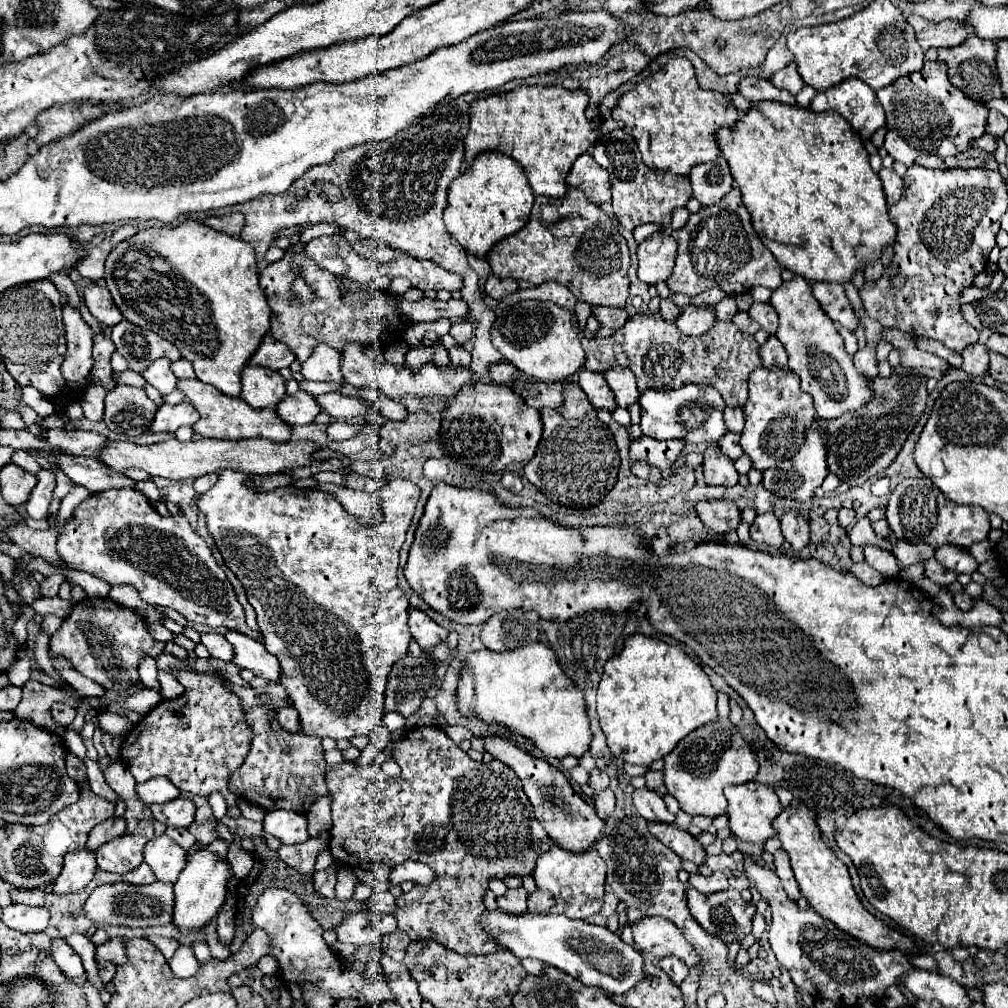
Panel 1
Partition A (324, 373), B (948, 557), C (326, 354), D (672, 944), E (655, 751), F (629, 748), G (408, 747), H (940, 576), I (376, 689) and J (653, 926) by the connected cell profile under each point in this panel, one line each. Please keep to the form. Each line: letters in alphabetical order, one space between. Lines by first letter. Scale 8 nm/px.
A C
B
D J
E F
G
H
I

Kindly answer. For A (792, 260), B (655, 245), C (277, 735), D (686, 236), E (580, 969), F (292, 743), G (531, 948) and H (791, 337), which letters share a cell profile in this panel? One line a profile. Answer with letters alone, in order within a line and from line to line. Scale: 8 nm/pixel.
A
B
C F
D
E G
H

